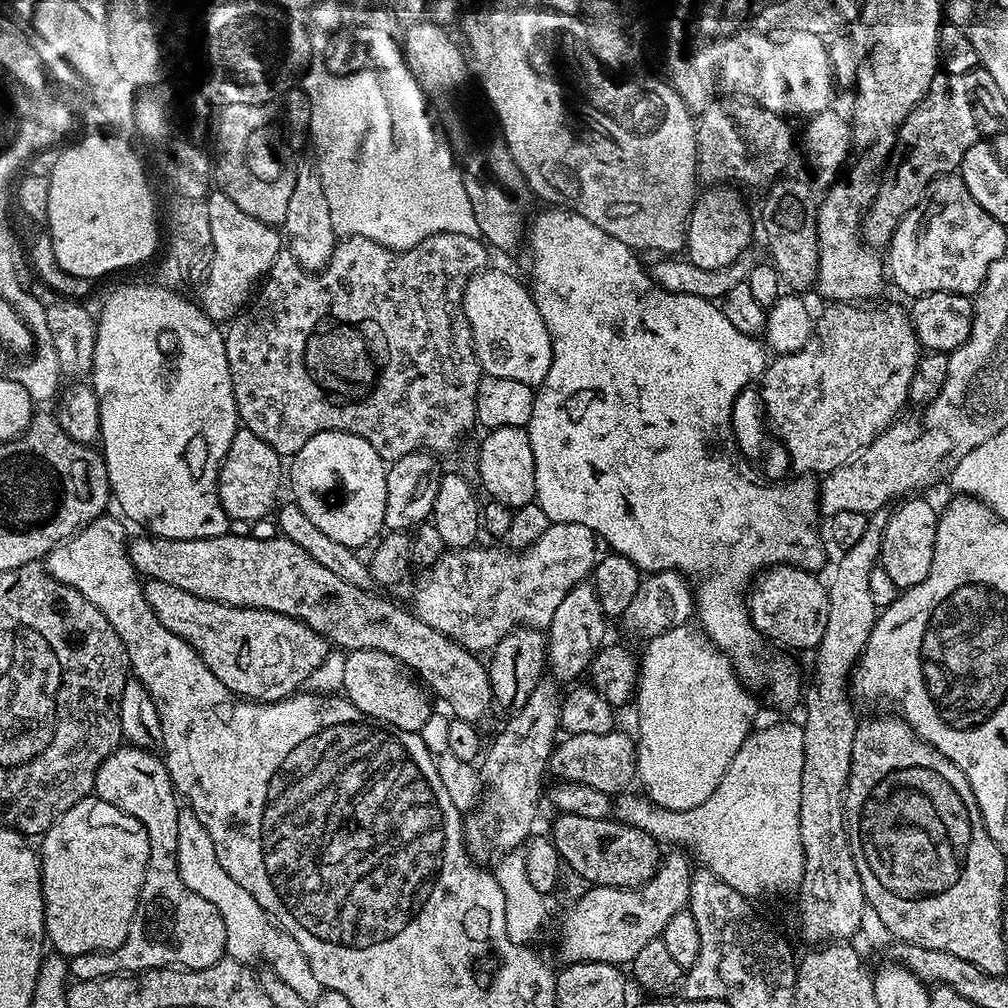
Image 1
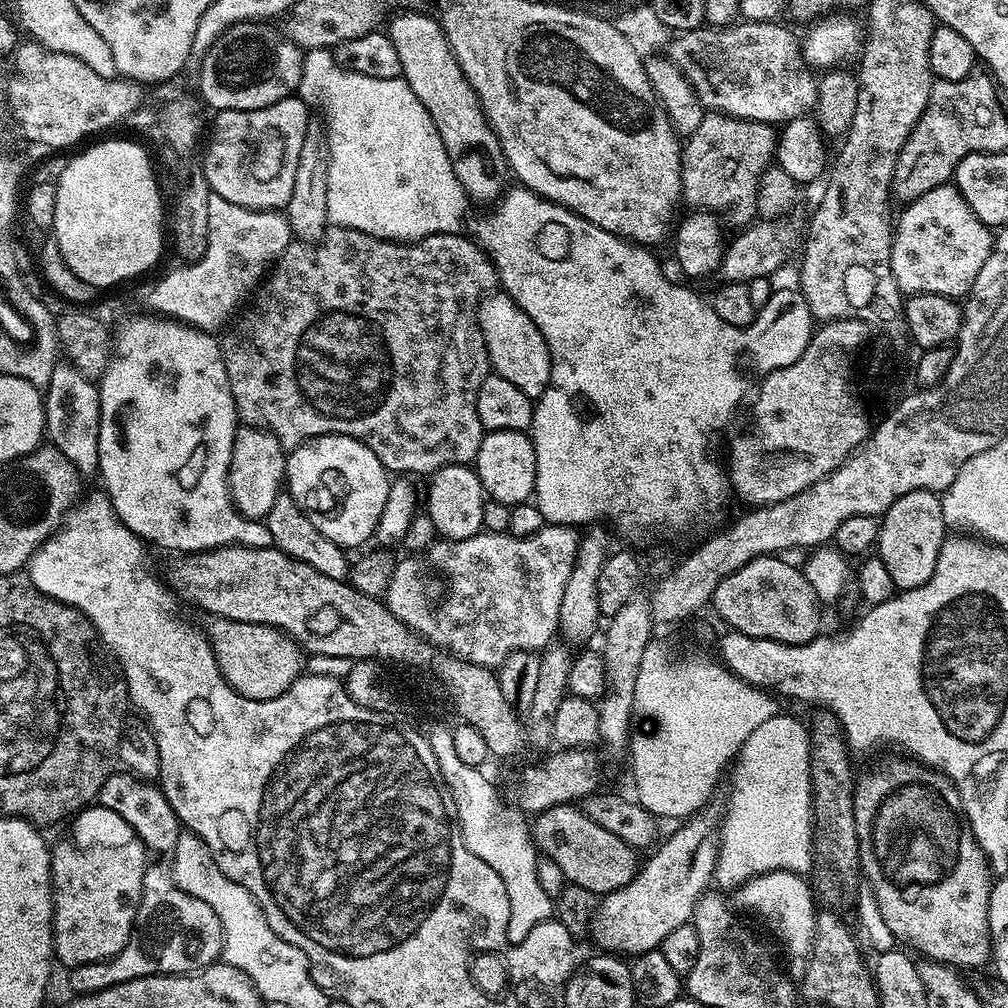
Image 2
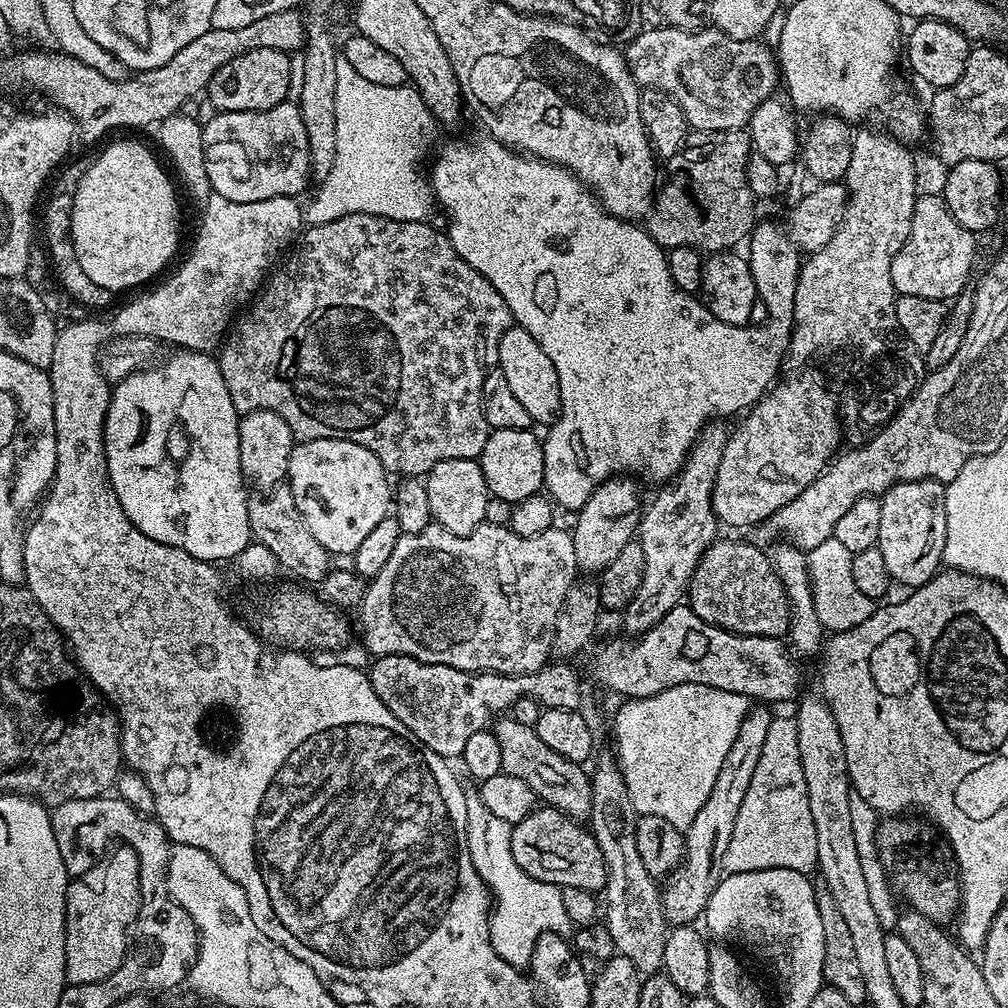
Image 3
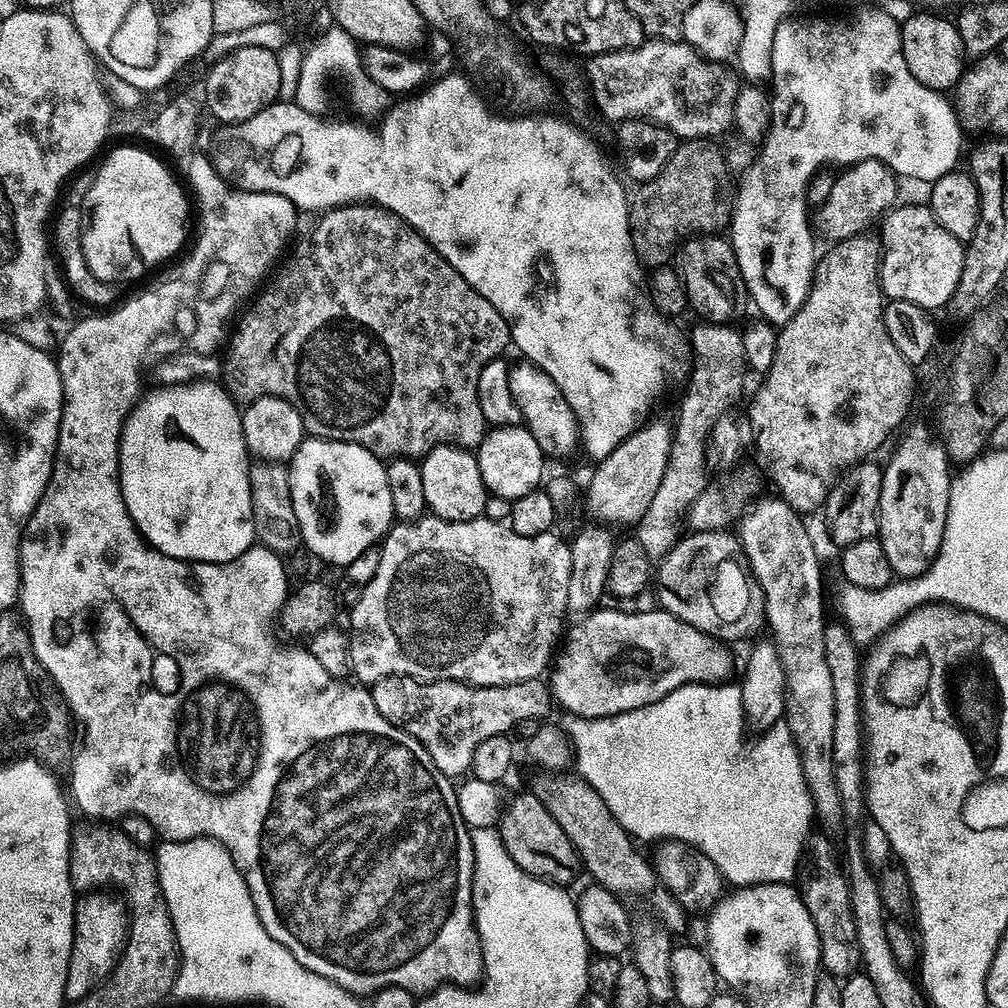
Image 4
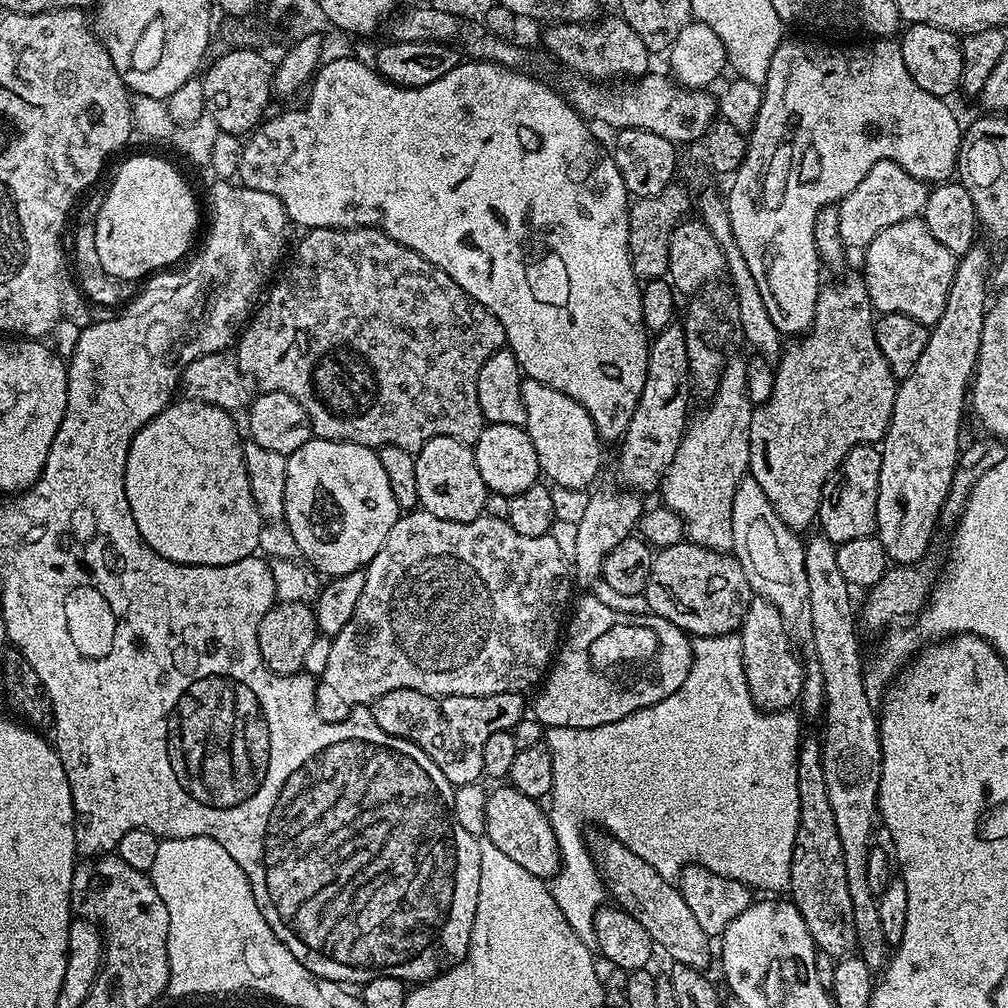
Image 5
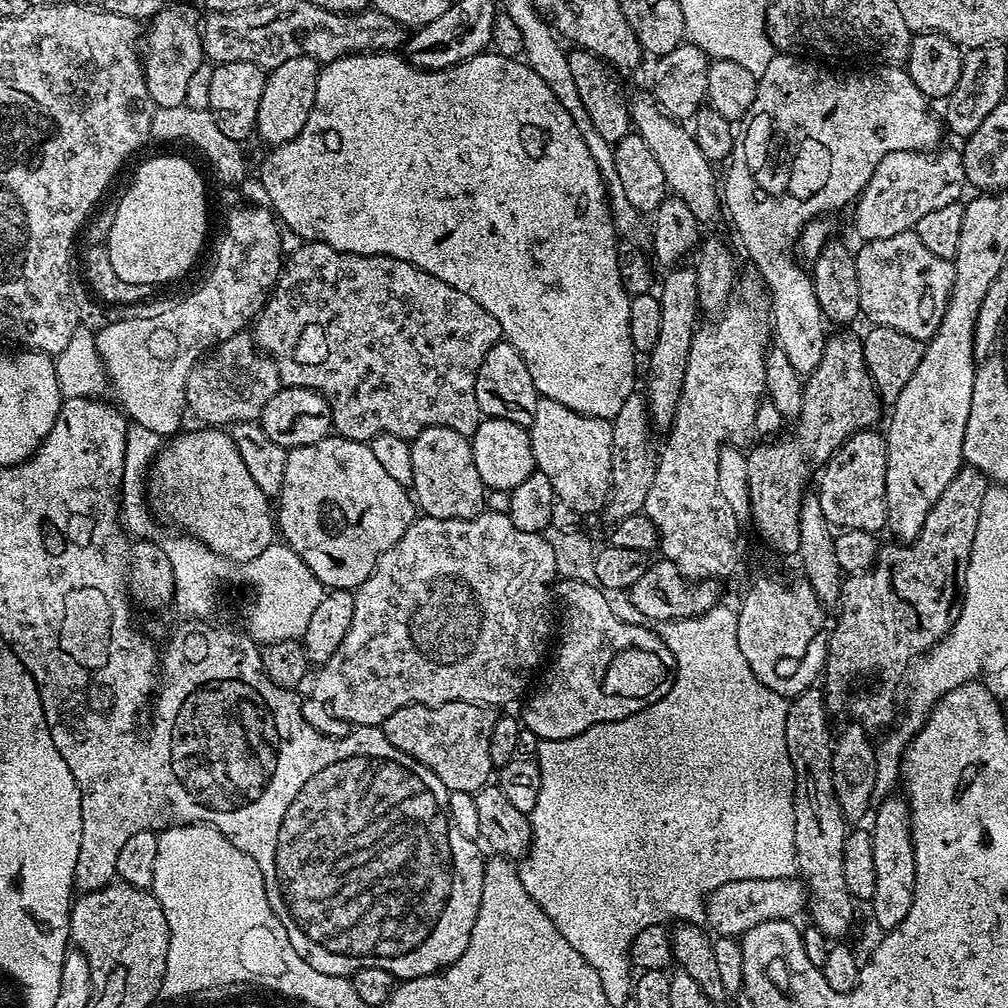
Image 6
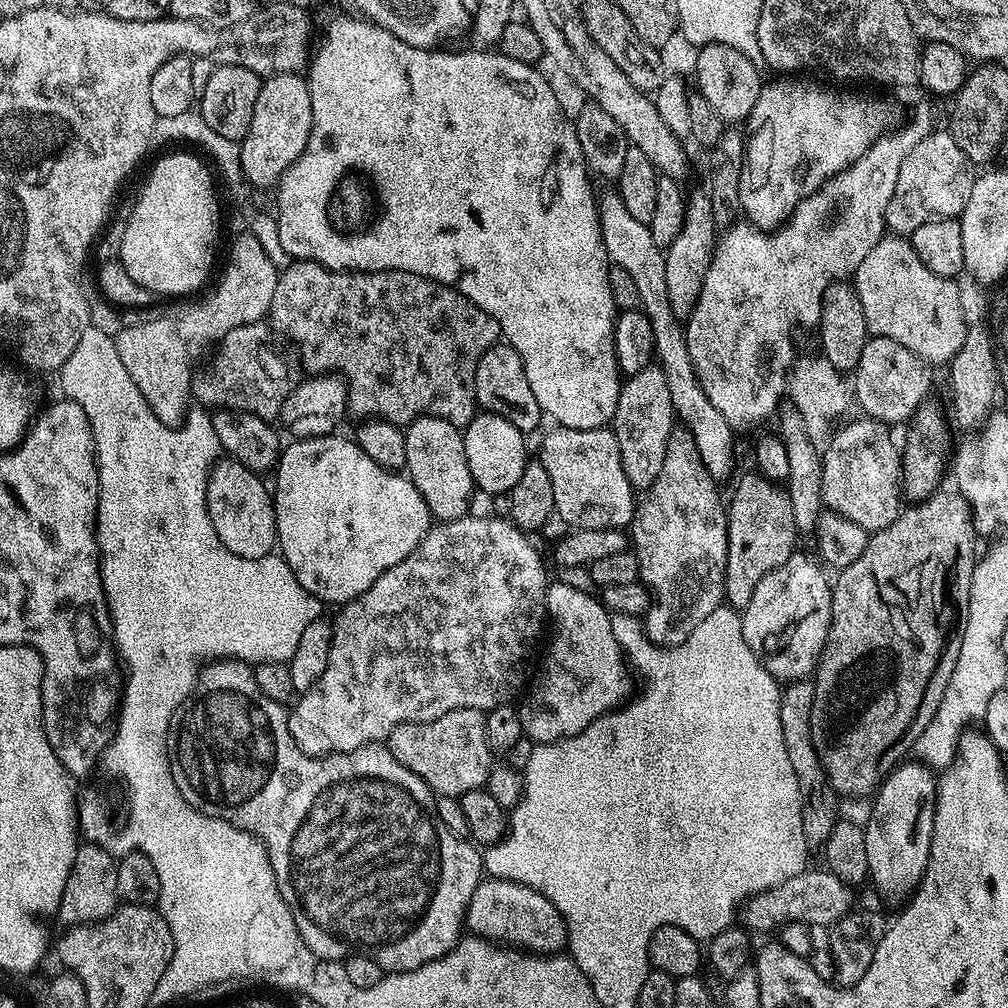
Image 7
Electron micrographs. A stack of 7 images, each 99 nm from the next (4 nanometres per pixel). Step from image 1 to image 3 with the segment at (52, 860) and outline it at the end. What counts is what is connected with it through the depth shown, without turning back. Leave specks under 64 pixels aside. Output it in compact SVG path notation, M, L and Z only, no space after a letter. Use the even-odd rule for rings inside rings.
M121 843L97 859L86 874L69 883L66 894L66 974L68 984L105 980L128 955L130 933L140 909L138 854Z

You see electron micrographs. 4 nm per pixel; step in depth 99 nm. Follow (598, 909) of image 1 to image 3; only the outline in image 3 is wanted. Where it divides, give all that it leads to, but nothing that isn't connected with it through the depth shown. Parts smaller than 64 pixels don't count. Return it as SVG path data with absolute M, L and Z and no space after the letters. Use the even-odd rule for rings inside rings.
M749 707L746 718L742 718L742 726L738 726L738 735L734 737L734 743L718 770L718 778L714 778L710 798L702 802L702 810L698 810L694 822L690 822L684 832L684 859L673 872L668 873L662 884L664 915L673 925L695 921L695 916L697 919L703 913L710 894L725 875L724 855L730 846L734 822L738 822L742 798L746 798L746 790L750 790L750 778L754 778L758 758L762 756L762 745L766 742L766 733L774 718L774 712L768 708L771 707Z

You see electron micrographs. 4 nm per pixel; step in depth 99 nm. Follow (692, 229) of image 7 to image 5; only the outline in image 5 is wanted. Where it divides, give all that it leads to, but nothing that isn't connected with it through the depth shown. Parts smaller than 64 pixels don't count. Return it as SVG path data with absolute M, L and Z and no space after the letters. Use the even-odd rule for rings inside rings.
M673 322L661 332L655 333L648 349L648 369L646 370L646 386L642 386L642 394L638 398L638 406L628 417L628 428L624 431L620 447L620 476L625 480L629 489L637 493L655 493L664 479L670 462L674 462L674 454L678 454L680 439L690 423L688 412L688 395L693 395L690 362L686 354L686 338L683 327Z

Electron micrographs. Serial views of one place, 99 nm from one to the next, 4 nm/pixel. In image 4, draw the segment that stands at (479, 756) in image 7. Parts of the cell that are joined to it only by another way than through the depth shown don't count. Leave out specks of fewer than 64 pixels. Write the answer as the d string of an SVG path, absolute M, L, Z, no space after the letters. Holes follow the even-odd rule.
M383 676L371 685L374 706L378 706L378 714L386 718L394 726L398 726L411 736L430 754L434 766L442 770L449 778L463 777L472 767L474 746L486 738L503 736L526 720L543 721L554 708L554 697L551 687L543 679L514 682L513 684L466 684L463 680L429 680L421 682L412 676Z

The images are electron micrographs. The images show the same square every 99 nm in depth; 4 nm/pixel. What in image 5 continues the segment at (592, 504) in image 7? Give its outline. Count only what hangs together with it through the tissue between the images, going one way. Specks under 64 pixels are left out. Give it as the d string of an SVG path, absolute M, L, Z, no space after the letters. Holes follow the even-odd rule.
M522 379L522 404L526 406L526 418L528 423L526 431L530 442L534 442L534 450L538 454L538 462L543 475L552 476L551 483L557 489L580 488L583 484L592 484L596 475L600 472L600 447L602 441L598 430L592 426L590 414L584 411L581 404L576 403L574 398L562 394L562 390L554 390L537 380Z

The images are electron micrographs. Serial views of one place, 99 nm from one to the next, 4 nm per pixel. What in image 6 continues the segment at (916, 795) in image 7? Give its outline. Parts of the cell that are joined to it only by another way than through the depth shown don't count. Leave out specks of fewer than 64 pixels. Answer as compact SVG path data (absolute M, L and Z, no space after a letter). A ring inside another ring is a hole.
M900 794L888 796L880 806L874 809L871 820L875 885L874 898L870 901L870 908L872 908L870 916L878 922L878 926L891 930L899 926L902 918L906 918L906 914L910 914L910 906L914 902L916 867L907 799Z

